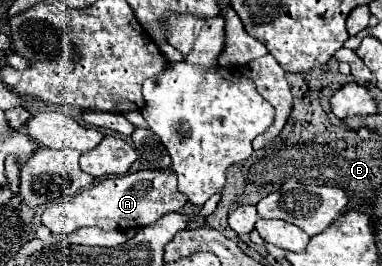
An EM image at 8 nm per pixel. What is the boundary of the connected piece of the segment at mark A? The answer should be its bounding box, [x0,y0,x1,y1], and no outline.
[43,170,187,234]

